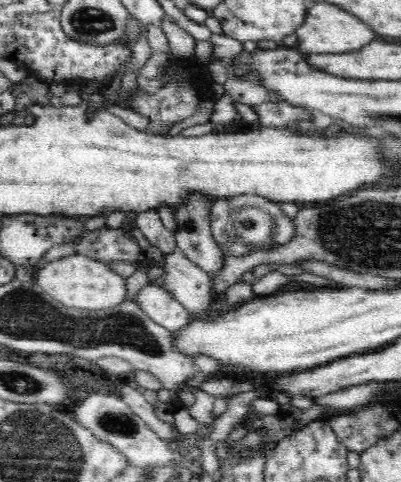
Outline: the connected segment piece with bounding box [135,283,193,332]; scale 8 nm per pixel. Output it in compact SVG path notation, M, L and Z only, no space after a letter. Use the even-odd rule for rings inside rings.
M150 283L137 293L135 301L154 322L171 332L186 326L193 319L191 312L184 308L164 286Z

